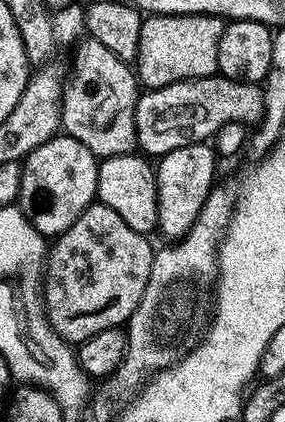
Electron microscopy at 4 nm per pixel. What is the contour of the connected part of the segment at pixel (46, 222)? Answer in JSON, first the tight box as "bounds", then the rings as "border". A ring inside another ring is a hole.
{"bounds":[19,136,98,236],"border":[[[55,136],[51,140],[47,140],[23,159],[19,207],[38,233],[44,236],[62,234],[88,206],[94,205],[97,197],[98,165],[98,159],[82,142],[68,136]]]}

